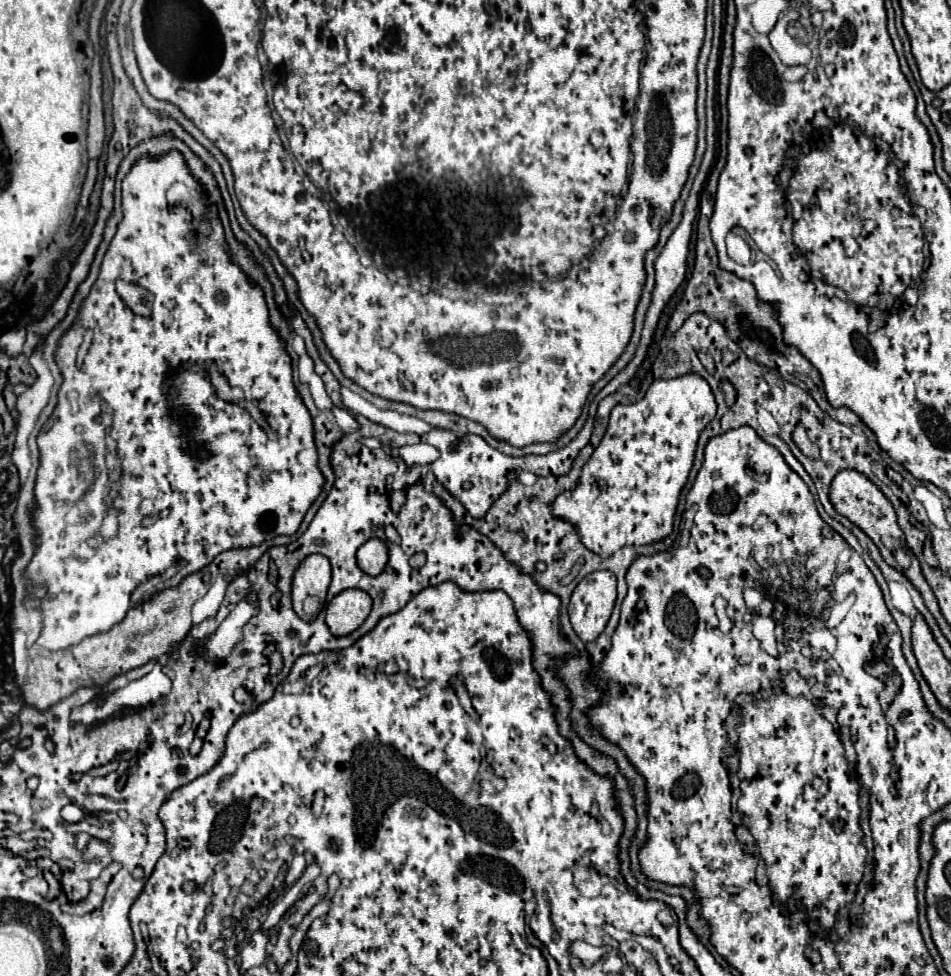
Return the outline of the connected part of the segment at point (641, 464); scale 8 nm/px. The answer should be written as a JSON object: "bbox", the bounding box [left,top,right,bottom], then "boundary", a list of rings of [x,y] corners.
{"bbox":[554,375,716,557],"boundary":[[[682,375],[676,379],[654,381],[646,397],[634,405],[616,405],[610,413],[610,425],[600,445],[584,465],[580,483],[572,491],[564,491],[554,501],[554,515],[576,525],[582,543],[600,557],[610,557],[626,545],[658,543],[672,533],[674,513],[680,491],[688,481],[694,463],[694,451],[700,433],[716,415],[716,401],[708,383],[700,375]]]}

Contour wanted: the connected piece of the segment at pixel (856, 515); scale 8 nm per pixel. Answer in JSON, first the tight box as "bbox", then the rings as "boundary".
{"bbox":[830,469,902,569],"boundary":[[[850,469],[840,471],[840,473],[834,477],[834,481],[832,481],[832,487],[830,487],[830,501],[832,501],[834,509],[836,509],[840,515],[848,517],[854,525],[858,525],[858,527],[876,543],[876,547],[880,549],[884,561],[886,561],[890,567],[900,569],[898,563],[894,561],[892,553],[890,553],[890,551],[882,545],[882,541],[880,541],[884,535],[902,541],[902,531],[900,531],[898,523],[896,523],[894,507],[892,507],[892,503],[884,497],[884,493],[882,493],[866,475],[862,475],[862,473],[858,473],[858,471],[850,471]]]}

